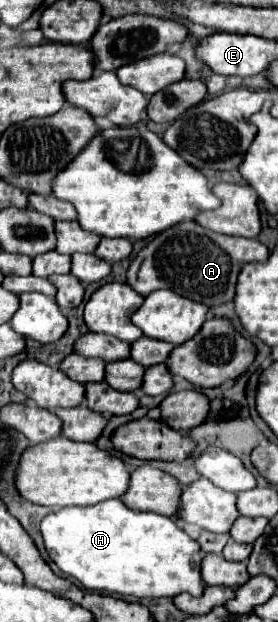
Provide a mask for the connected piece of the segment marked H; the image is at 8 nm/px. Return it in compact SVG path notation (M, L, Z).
M104 500L94 506L70 506L58 512L50 512L40 522L40 534L48 550L50 560L68 576L76 578L88 590L104 590L120 596L138 596L138 598L160 598L176 596L188 592L200 596L204 590L200 576L202 550L196 540L192 540L184 530L176 526L172 518L166 518L156 512L138 512L126 508L120 500Z

